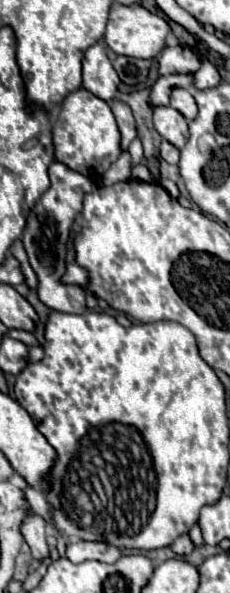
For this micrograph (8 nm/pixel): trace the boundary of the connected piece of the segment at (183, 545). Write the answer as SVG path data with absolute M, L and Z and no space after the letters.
M184 533L184 535L180 535L170 547L172 547L172 551L178 553L178 555L188 555L188 553L194 549L194 543L190 541L190 535Z

